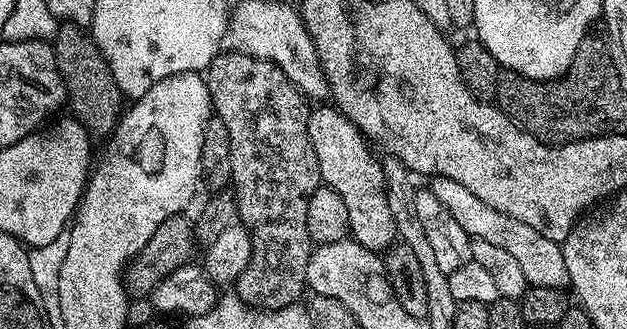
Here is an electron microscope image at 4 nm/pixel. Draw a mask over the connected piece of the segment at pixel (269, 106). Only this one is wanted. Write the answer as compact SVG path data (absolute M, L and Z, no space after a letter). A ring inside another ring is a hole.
M219 51L205 74L210 86L213 112L228 127L232 139L232 190L236 198L236 217L252 239L250 265L236 282L236 292L254 307L281 307L299 300L307 288L306 272L312 252L308 231L308 203L318 186L323 184L314 144L308 133L312 112L307 98L286 78L284 71L271 61L261 61L239 51Z

